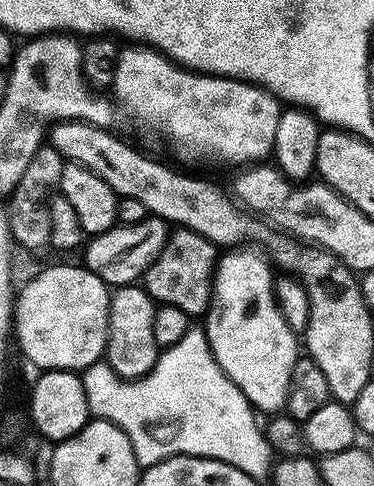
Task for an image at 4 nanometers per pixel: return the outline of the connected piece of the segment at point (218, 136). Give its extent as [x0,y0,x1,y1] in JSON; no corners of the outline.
[113,44,284,168]

